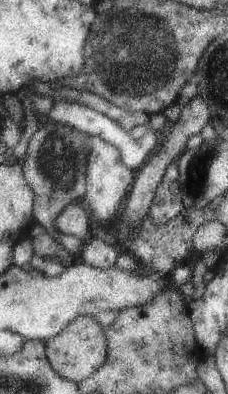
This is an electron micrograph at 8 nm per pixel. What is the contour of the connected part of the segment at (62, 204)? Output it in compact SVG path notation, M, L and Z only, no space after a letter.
M49 122L31 138L24 171L36 192L35 222L49 234L58 231L57 219L70 204L82 202L88 194L88 138L91 135L62 123Z

